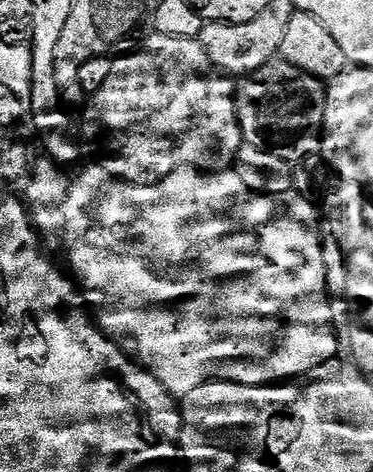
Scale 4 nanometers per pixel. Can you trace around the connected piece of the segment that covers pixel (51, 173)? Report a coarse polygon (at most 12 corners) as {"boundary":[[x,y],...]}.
{"boundary":[[34,165],[97,325],[169,394],[338,357],[347,254],[232,169]]}

